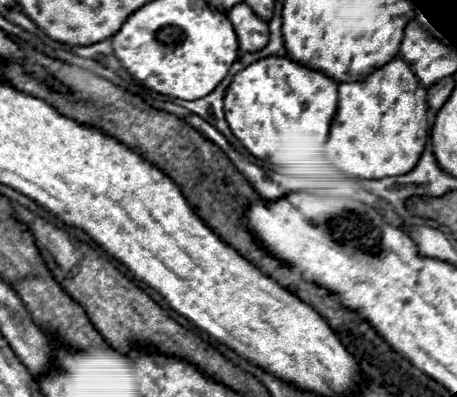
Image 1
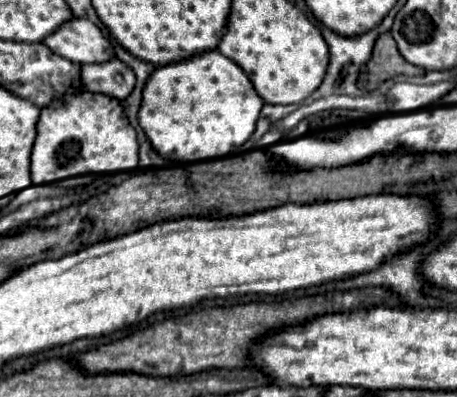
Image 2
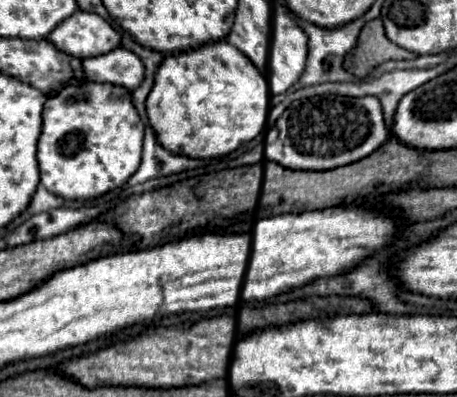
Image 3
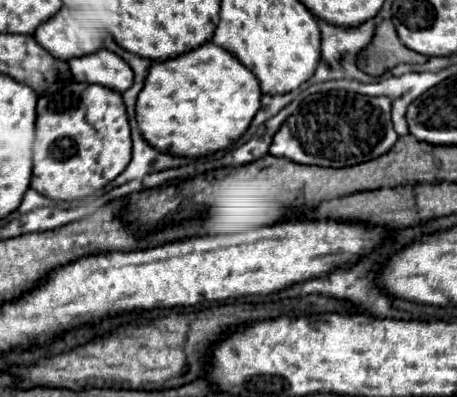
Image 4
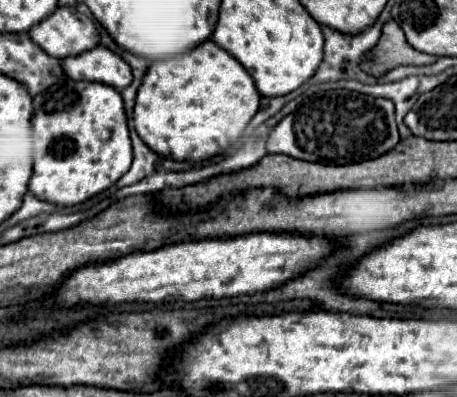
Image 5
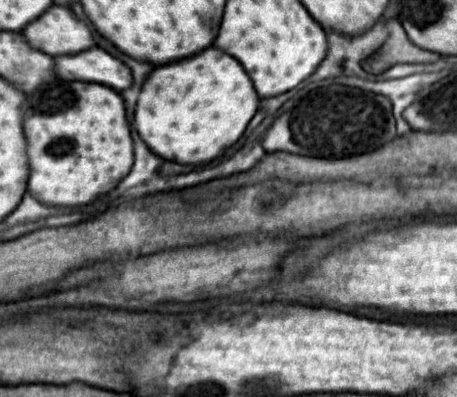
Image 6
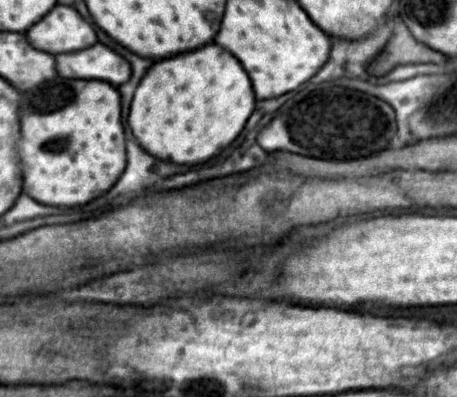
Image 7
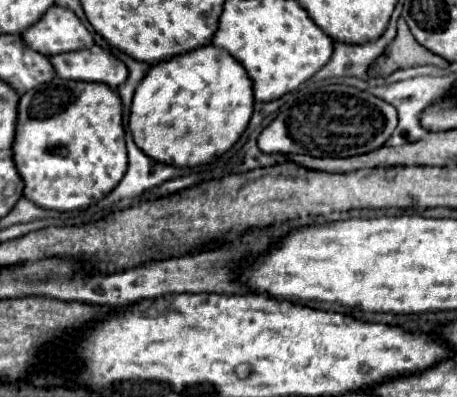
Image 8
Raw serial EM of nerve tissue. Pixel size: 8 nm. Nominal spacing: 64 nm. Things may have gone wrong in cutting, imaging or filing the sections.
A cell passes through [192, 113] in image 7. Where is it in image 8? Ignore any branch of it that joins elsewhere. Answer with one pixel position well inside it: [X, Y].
[187, 112]

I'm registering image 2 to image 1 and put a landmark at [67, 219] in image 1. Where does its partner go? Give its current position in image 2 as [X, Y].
[138, 324]

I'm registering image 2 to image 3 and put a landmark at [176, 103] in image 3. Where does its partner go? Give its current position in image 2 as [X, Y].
[167, 111]

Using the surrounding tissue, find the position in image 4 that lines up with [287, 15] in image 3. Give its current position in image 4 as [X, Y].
[302, 9]

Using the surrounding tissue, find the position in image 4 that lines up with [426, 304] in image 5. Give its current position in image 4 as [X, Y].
[429, 305]

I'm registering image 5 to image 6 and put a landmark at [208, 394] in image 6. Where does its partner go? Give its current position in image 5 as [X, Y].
[210, 391]

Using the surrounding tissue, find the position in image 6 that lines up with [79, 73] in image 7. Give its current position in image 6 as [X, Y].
[76, 75]

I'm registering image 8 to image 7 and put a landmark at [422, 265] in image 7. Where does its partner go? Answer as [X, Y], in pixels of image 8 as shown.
[423, 271]

